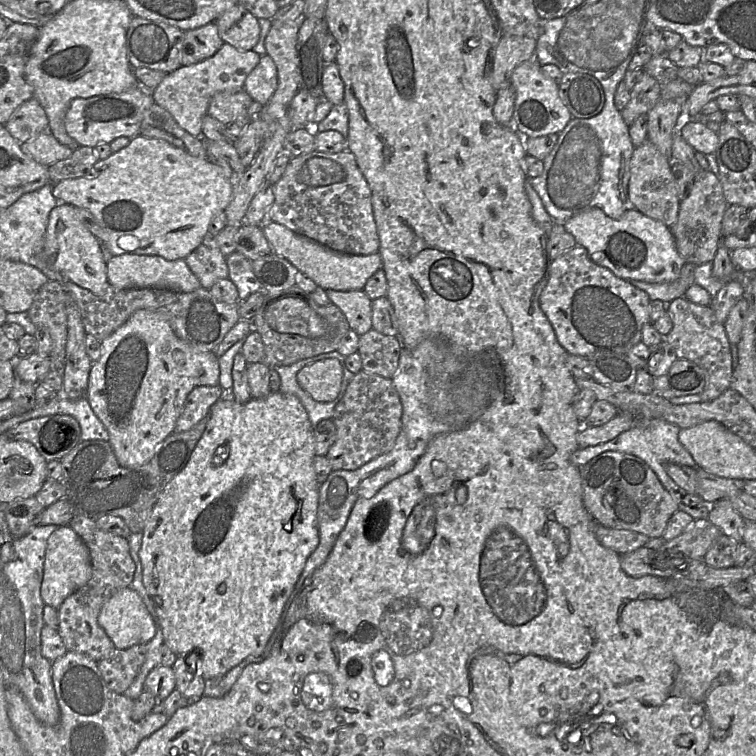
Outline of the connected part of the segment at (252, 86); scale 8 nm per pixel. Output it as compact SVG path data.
M264 54L257 66L247 76L244 90L255 102L265 106L275 93L277 86L276 65L268 54Z

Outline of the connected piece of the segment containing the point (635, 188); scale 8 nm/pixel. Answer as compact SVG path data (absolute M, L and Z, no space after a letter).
M649 141L636 147L630 160L629 199L642 214L672 227L678 218L680 195L671 169L671 161Z

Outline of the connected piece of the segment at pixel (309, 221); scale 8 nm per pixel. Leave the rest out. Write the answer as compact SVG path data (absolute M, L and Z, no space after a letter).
M313 150L291 157L281 179L273 185L273 193L274 202L268 211L268 217L272 222L340 253L369 255L378 252L379 238L373 215L371 191L355 156L350 151L328 153Z

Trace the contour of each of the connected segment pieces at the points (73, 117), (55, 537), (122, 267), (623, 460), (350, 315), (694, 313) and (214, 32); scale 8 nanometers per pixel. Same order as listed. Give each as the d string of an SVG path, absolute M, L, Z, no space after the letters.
M141 86L122 93L109 93L90 98L73 99L65 115L65 128L78 146L94 148L100 143L110 144L118 137L139 135L144 111L154 103L150 91Z
M68 525L59 526L48 538L41 597L45 605L56 610L68 596L84 587L92 574L90 554L82 539Z
M123 254L113 256L107 263L109 283L117 289L160 288L177 292L192 292L201 287L185 259L167 260L158 255Z
M606 451L580 468L583 504L593 520L607 528L638 532L659 538L678 505L641 458L619 451Z
M325 290L330 302L346 317L349 328L358 336L372 329L371 300L363 290Z
M679 297L666 305L673 327L664 336L674 349L677 358L686 359L700 366L706 374L706 384L700 394L701 402L710 402L731 388L733 369L738 363L737 345L730 344L724 325L720 323L711 306L693 303Z
M215 22L184 32L180 61L183 66L201 62L213 56L223 45Z

